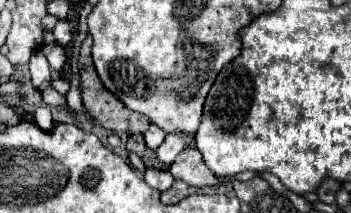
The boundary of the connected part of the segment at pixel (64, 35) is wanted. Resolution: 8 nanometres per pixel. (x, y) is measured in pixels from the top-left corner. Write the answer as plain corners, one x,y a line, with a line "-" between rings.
57,22
57,26
53,28
53,36
55,36
55,42
61,44
61,46
67,46
71,42
71,30
69,30
69,24
67,22

